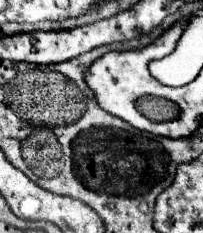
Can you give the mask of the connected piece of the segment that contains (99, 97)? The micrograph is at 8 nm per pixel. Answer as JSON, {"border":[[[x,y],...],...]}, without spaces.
{"border":[[[148,46],[144,48],[136,48],[136,50],[122,50],[122,52],[106,52],[104,56],[100,56],[88,70],[86,70],[86,84],[88,88],[94,92],[96,104],[110,112],[112,116],[118,116],[122,120],[126,120],[128,124],[132,124],[138,130],[146,130],[150,134],[158,134],[158,136],[168,136],[168,138],[184,138],[184,114],[180,114],[176,120],[172,122],[150,122],[148,118],[144,118],[136,106],[134,100],[140,96],[162,96],[166,100],[172,100],[178,104],[178,108],[184,112],[184,86],[180,88],[168,88],[162,86],[160,82],[156,82],[150,72],[148,72]]]}

